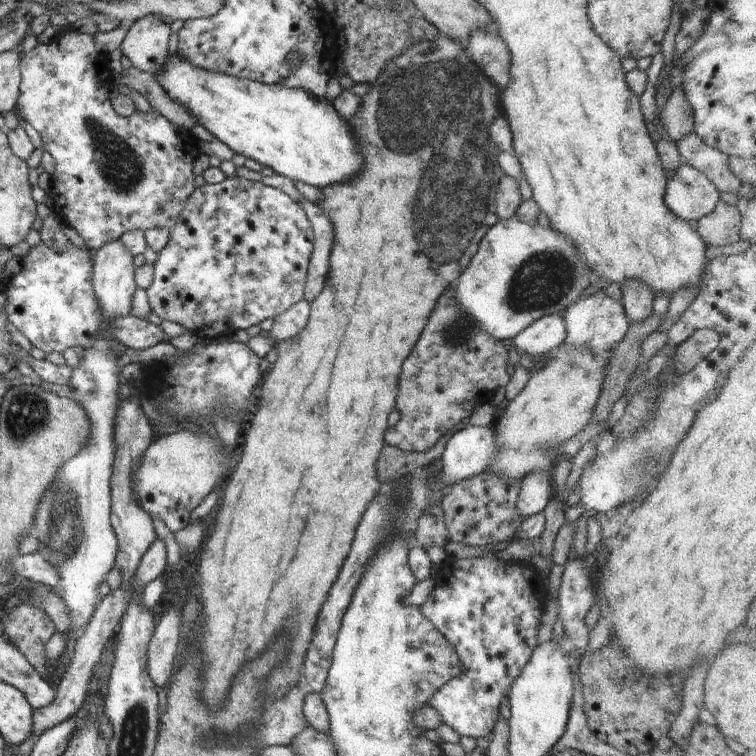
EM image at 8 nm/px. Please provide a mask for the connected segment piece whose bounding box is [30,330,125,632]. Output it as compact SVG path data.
M104 330L88 348L82 349L84 356L80 364L72 369L67 384L74 387L72 398L81 405L90 418L90 440L70 460L58 468L50 488L38 502L34 524L30 535L40 542L38 554L48 560L60 574L59 588L66 608L70 610L70 631L86 626L100 601L98 586L105 581L108 572L115 566L118 541L111 525L110 480L114 464L114 420L118 412L118 374L124 364L116 359L114 348L118 346L108 330Z

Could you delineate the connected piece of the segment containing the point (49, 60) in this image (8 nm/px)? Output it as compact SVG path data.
M71 26L64 30L62 34L54 36L49 43L40 43L30 52L25 52L24 58L20 61L21 83L18 100L15 106L17 116L23 118L23 124L32 124L34 130L40 134L43 148L54 160L54 172L52 178L52 190L50 196L53 199L53 213L56 217L68 224L70 228L74 228L84 240L85 246L92 252L100 250L104 244L110 240L120 238L124 233L130 230L150 230L150 228L168 228L170 231L174 228L176 220L180 216L180 212L184 210L188 196L194 192L194 162L197 156L201 153L198 143L190 139L187 135L183 135L179 128L172 124L168 118L165 118L160 112L155 109L150 112L142 112L136 109L132 116L119 116L112 108L109 92L110 84L101 84L100 68L106 68L108 65L108 56L104 53L96 51L94 37L80 32Z

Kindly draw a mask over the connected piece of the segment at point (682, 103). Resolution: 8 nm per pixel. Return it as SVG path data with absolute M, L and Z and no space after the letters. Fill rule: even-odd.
M681 87L672 90L668 102L662 108L661 122L668 136L676 143L680 138L688 136L694 130L694 113L687 97L687 92Z

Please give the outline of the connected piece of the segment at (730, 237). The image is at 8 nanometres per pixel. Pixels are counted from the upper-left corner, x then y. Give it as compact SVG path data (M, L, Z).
M719 201L715 209L697 220L697 233L708 246L728 246L741 238L742 217L737 207Z

